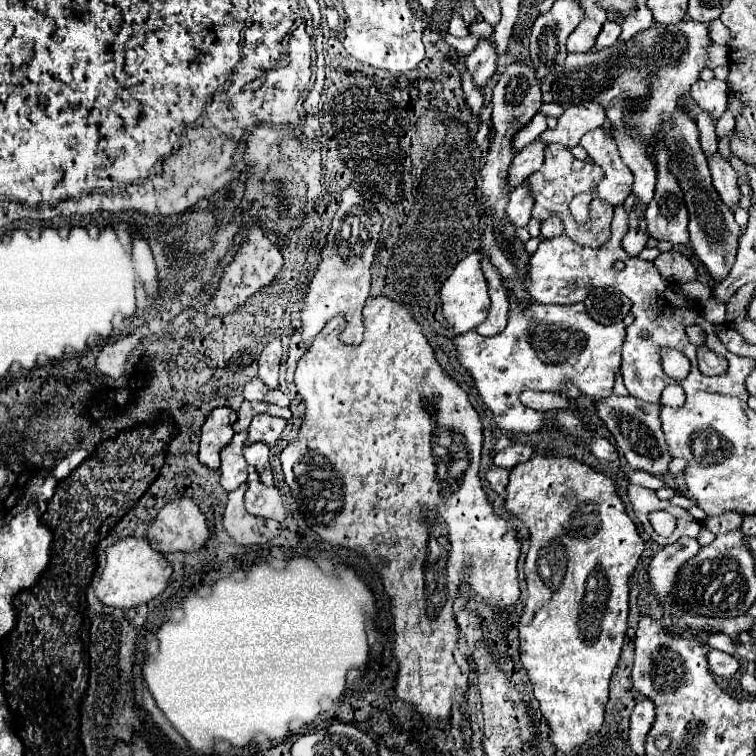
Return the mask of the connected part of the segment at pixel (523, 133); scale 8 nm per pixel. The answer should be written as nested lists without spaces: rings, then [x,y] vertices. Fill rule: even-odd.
[[[539,112],[523,130],[519,130],[519,134],[515,134],[515,140],[513,140],[515,152],[519,152],[525,144],[529,144],[535,138],[539,138],[545,130],[547,130],[547,114]]]

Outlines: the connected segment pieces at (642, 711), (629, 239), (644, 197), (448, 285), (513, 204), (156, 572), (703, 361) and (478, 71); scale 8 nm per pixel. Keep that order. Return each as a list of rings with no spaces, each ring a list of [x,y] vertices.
[[[643,698],[633,714],[631,714],[631,728],[629,728],[629,742],[635,754],[645,752],[645,738],[655,722],[655,704],[649,698]]]
[[[629,230],[627,236],[623,238],[623,248],[625,252],[629,252],[629,256],[637,256],[645,246],[647,246],[647,234],[643,234],[643,230]]]
[[[683,20],[675,26],[653,24],[627,44],[615,44],[609,50],[569,54],[561,72],[555,70],[541,82],[543,102],[559,102],[563,106],[575,100],[601,102],[613,124],[613,138],[621,158],[635,176],[633,192],[637,194],[637,202],[649,204],[655,192],[655,166],[649,158],[649,144],[663,116],[675,112],[677,100],[689,94],[701,70],[707,68],[707,48],[711,42],[707,24]]]
[[[481,250],[471,252],[467,258],[463,258],[463,262],[459,262],[459,266],[455,266],[453,274],[445,280],[445,284],[441,288],[443,314],[449,320],[449,324],[453,326],[455,334],[465,334],[465,332],[473,330],[475,326],[479,326],[487,318],[491,300],[487,294],[487,278],[481,270],[481,260],[483,260]]]
[[[523,182],[523,186],[517,186],[511,192],[511,200],[507,204],[507,216],[511,218],[511,222],[515,226],[525,226],[531,218],[531,210],[535,198],[531,198],[531,190],[527,190],[527,182]]]
[[[127,536],[117,544],[109,546],[105,552],[107,552],[107,566],[101,574],[99,584],[95,586],[95,594],[103,604],[115,608],[131,608],[157,598],[167,588],[173,566],[169,564],[165,554],[157,552],[151,546],[151,540],[147,536],[143,538]]]
[[[701,346],[697,350],[697,358],[699,358],[699,370],[703,374],[707,374],[707,376],[723,376],[723,374],[727,374],[727,358],[717,356],[707,346]]]
[[[489,38],[487,42],[479,42],[475,50],[465,58],[465,66],[473,74],[473,80],[481,90],[497,70],[497,50],[493,38]]]

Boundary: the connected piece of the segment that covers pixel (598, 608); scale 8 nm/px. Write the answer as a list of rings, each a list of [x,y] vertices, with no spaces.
[[[539,454],[515,466],[507,484],[505,508],[527,524],[531,538],[525,560],[529,598],[519,620],[521,664],[533,682],[533,694],[551,726],[551,742],[559,750],[569,752],[599,732],[603,724],[609,678],[617,666],[627,632],[629,576],[645,550],[645,542],[625,510],[615,482],[569,456]]]

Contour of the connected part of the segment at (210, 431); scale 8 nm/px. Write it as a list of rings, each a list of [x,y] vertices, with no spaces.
[[[215,408],[201,428],[201,448],[199,448],[199,462],[211,470],[221,466],[219,452],[227,442],[233,438],[233,424],[237,414],[231,408]]]

